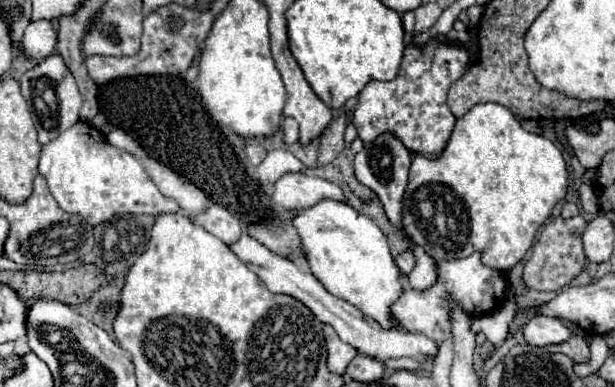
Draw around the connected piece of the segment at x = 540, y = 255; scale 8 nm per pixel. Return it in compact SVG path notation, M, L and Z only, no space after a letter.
M581 215L571 217L571 219L555 217L543 225L543 229L537 237L537 243L533 245L533 253L523 269L523 281L527 283L529 289L559 291L559 289L567 287L583 271L583 267L587 265L587 257L583 253L583 245L581 245L581 235L583 235L585 227L587 227L587 223Z

